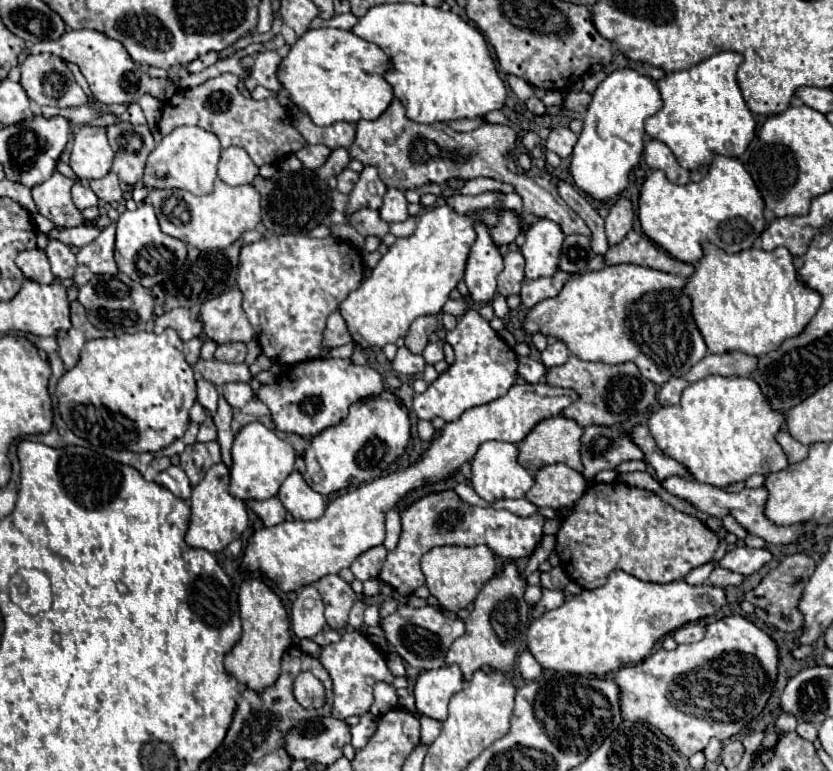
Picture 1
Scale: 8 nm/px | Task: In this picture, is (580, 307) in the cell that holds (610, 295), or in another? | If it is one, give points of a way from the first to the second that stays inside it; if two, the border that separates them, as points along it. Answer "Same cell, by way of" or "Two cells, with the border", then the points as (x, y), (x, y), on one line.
Same cell, by way of (595, 299)

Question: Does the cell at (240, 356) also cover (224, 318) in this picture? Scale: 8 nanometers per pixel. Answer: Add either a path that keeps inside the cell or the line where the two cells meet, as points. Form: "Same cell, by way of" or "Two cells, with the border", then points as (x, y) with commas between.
Two cells, with the border (214, 346), (225, 344), (228, 342), (247, 343)

